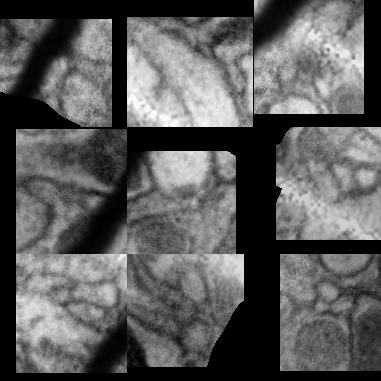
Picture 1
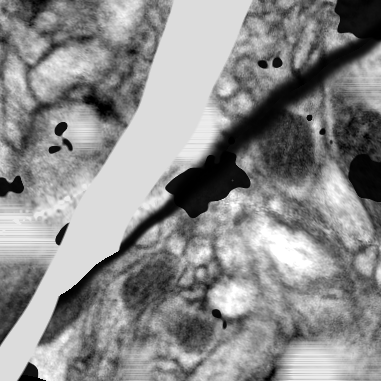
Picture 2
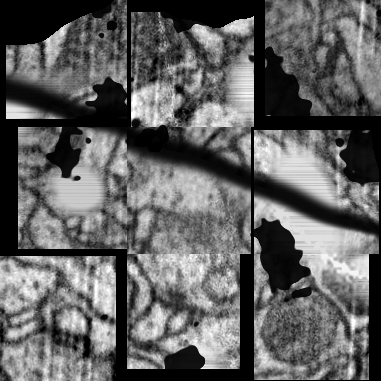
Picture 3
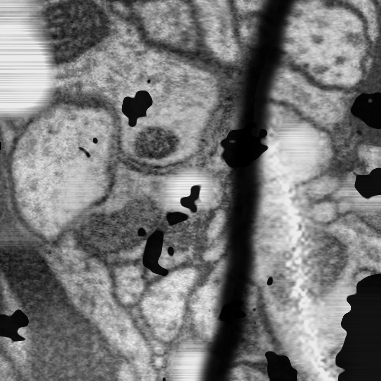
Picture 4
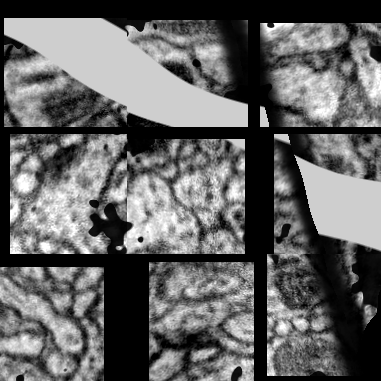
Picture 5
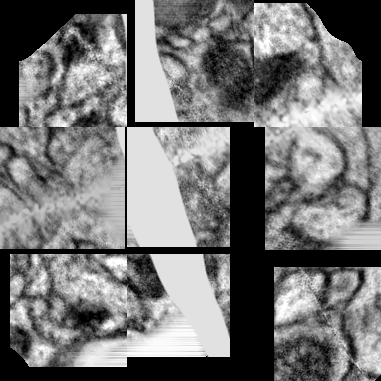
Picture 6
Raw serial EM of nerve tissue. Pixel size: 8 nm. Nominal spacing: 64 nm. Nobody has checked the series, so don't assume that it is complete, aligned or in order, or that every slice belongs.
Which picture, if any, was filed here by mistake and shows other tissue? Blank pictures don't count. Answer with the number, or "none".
4

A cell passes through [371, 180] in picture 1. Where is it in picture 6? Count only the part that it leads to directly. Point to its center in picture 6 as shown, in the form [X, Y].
[116, 321]

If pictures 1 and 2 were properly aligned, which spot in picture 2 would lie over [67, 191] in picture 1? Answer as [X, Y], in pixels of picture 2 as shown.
[316, 104]

